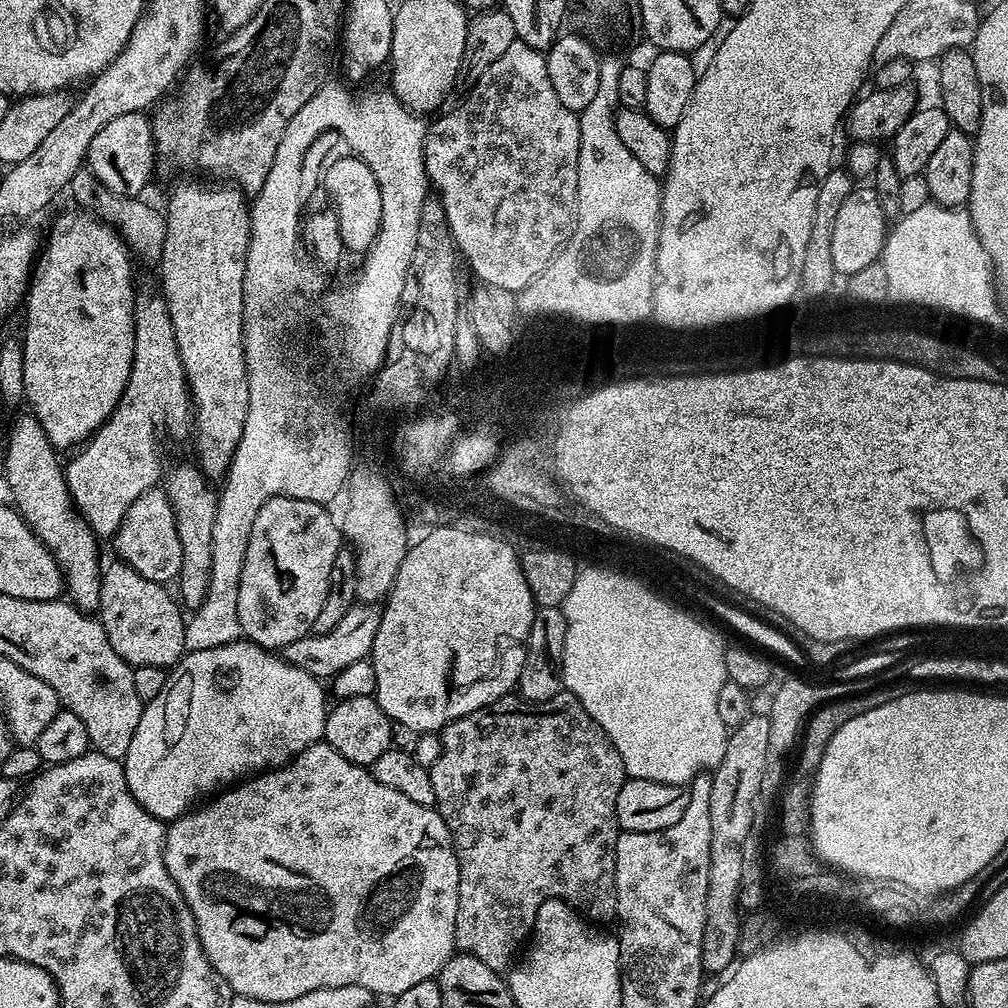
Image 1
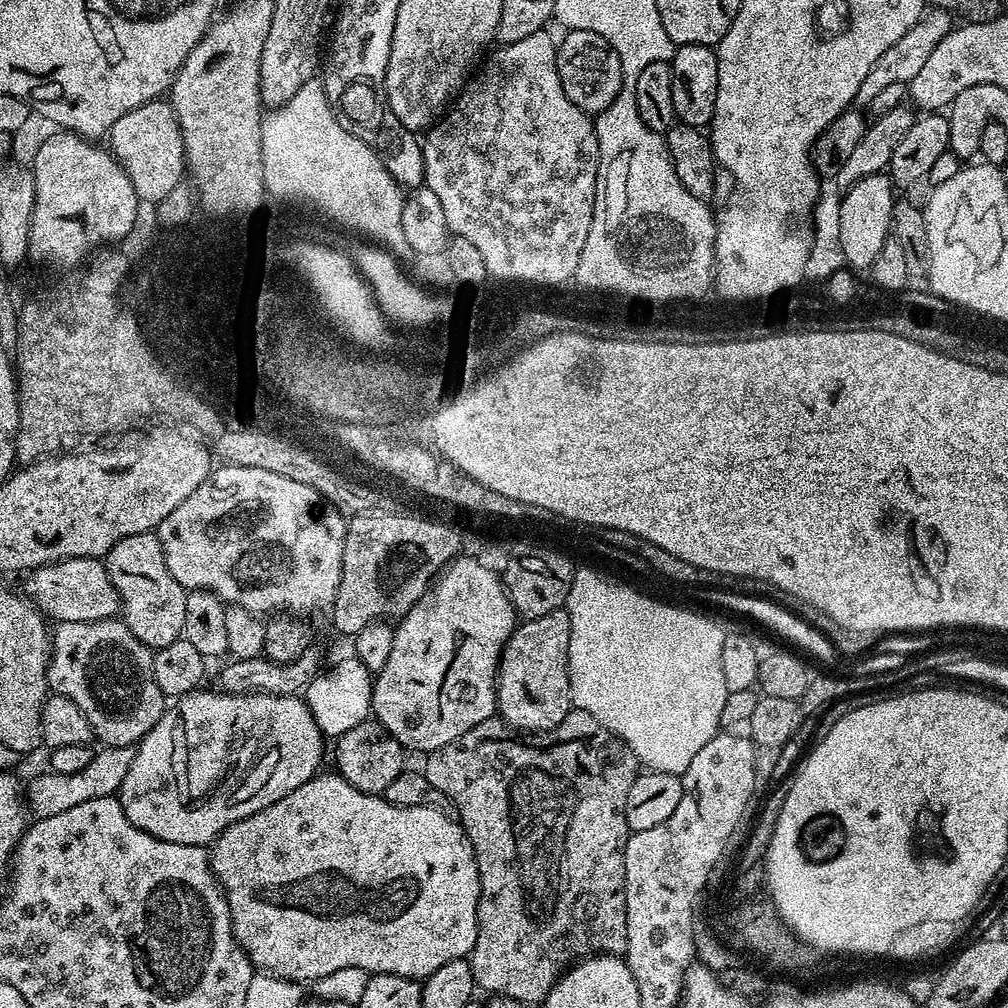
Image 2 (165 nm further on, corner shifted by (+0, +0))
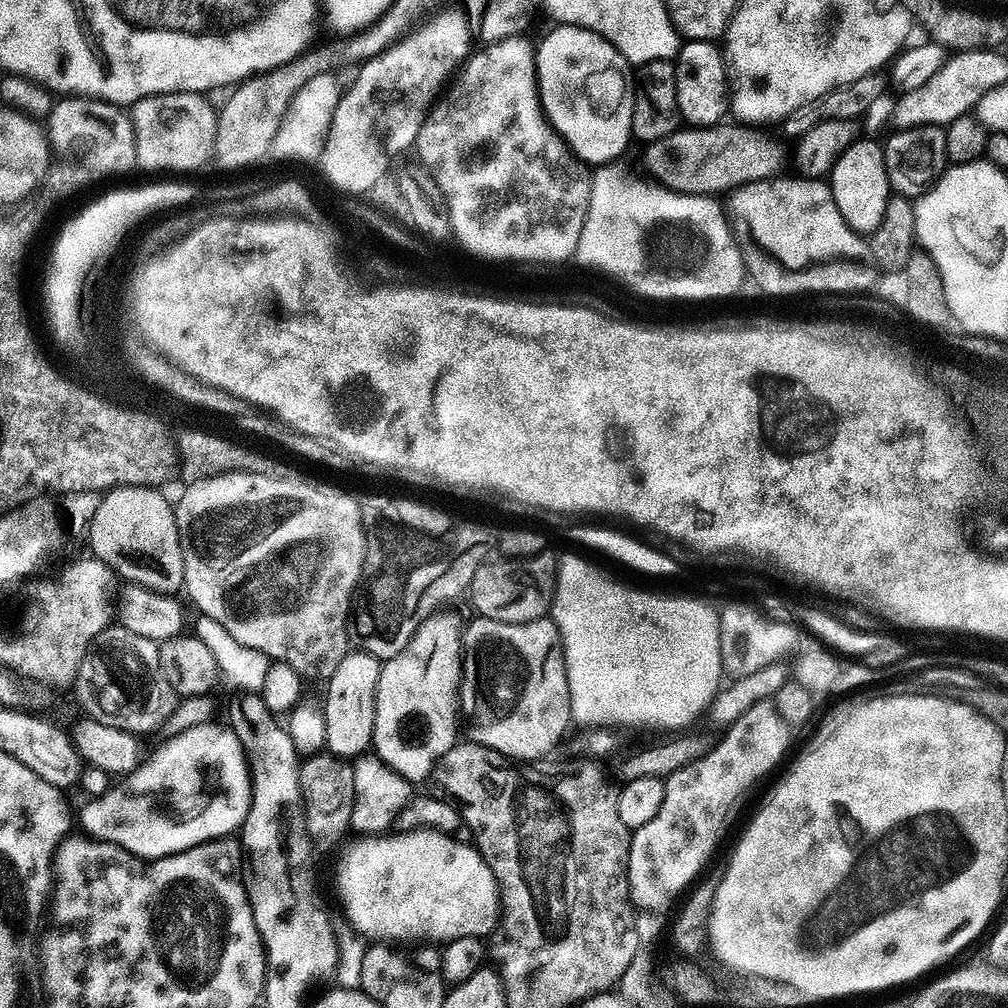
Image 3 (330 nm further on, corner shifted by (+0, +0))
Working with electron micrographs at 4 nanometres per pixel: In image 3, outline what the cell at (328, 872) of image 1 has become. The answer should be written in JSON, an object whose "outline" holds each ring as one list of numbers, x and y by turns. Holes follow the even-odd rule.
{"outline":[[418,828,414,832,393,831,391,834,360,834,355,837,340,852,340,857,336,860,336,896,340,899,340,904,344,907,342,916,357,934,368,942,387,942,392,946,408,944,411,940,429,940,432,944,443,946,451,943,452,940,475,936,477,938,488,938,488,935,498,928,500,918,500,892,496,889,496,879,486,866,486,862,480,857,480,852,471,843,463,844,460,840,455,840,455,835,438,832,435,828]]}

